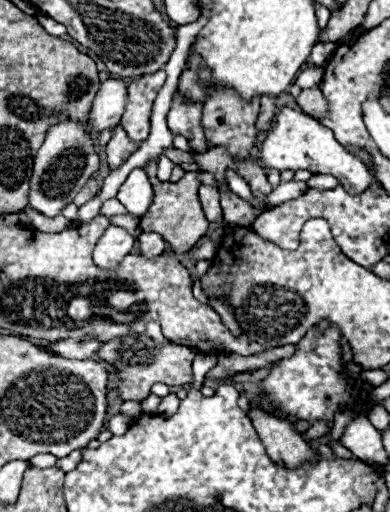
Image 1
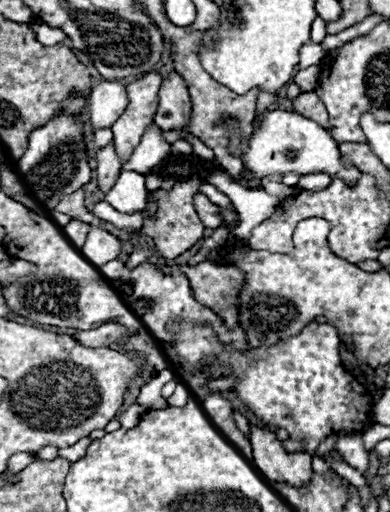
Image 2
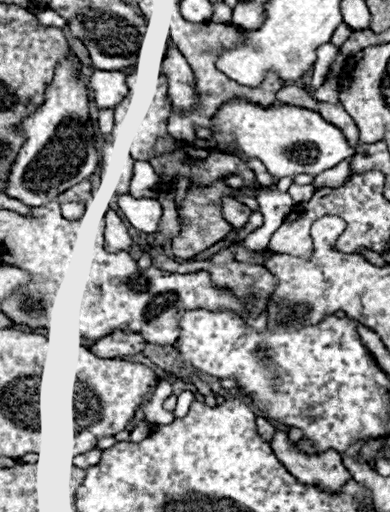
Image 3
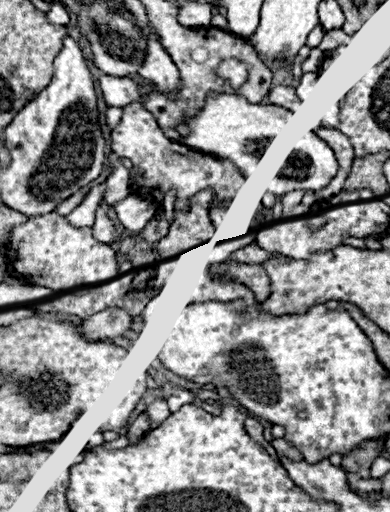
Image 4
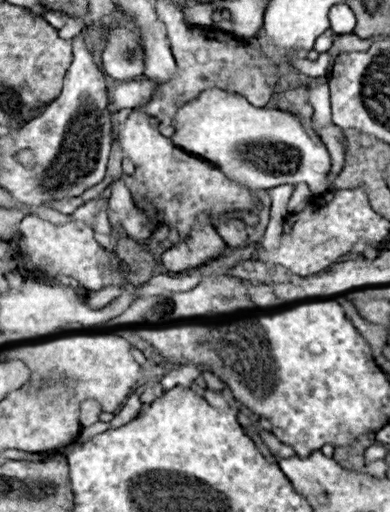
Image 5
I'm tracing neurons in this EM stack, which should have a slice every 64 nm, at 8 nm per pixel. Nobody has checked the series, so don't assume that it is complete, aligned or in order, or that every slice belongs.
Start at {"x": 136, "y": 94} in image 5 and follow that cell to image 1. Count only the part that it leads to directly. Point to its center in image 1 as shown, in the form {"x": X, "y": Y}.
{"x": 109, "y": 106}

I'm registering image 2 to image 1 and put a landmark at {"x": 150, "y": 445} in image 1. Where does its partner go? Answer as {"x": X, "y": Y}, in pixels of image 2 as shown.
{"x": 161, "y": 435}

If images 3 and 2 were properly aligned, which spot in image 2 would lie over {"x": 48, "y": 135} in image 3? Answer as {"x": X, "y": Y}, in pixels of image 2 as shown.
{"x": 43, "y": 147}

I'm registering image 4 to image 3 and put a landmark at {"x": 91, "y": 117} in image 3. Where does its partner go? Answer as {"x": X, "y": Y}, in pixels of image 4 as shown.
{"x": 95, "y": 122}

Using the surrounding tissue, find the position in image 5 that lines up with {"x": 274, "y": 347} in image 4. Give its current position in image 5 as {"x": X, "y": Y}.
{"x": 271, "y": 327}

